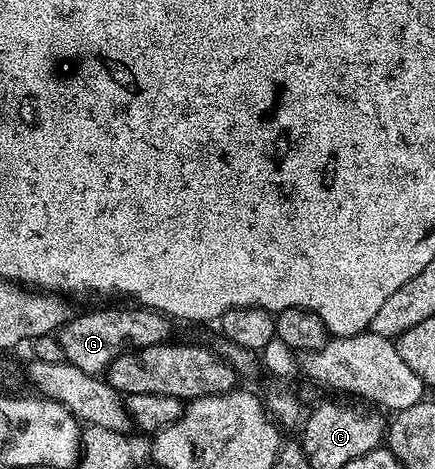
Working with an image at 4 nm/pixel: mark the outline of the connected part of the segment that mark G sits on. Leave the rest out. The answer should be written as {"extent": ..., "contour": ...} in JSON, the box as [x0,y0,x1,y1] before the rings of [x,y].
{"extent":[60,308,171,376],"contour":[[[135,308],[134,311],[96,311],[92,315],[71,318],[61,332],[60,340],[69,362],[84,373],[105,376],[127,353],[156,347],[171,338],[171,320],[160,311]]]}

